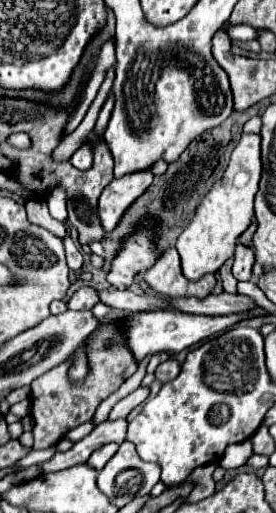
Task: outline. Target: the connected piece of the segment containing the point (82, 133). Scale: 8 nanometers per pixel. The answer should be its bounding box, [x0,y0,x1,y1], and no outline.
[51,65,115,161]

